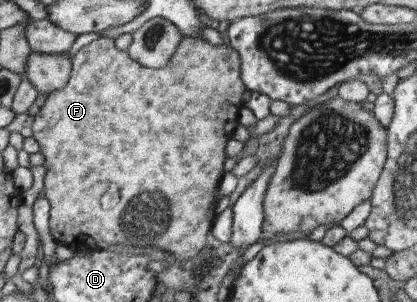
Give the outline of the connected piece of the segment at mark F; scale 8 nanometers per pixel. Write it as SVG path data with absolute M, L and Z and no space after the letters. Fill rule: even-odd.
M99 37L80 48L71 58L73 65L68 82L59 91L51 92L31 126L33 137L38 141L39 152L44 155L45 198L49 202L49 231L58 244L68 246L78 252L80 248L86 250L107 250L112 244L135 245L136 248L158 248L164 256L172 256L176 264L187 266L194 260L209 241L210 232L215 220L216 188L225 172L225 146L232 138L237 125L240 108L240 96L247 90L240 78L239 54L231 45L215 45L204 39L183 37L176 47L172 58L162 68L153 69L140 64L131 57L128 51L121 51L114 45L114 39Z

